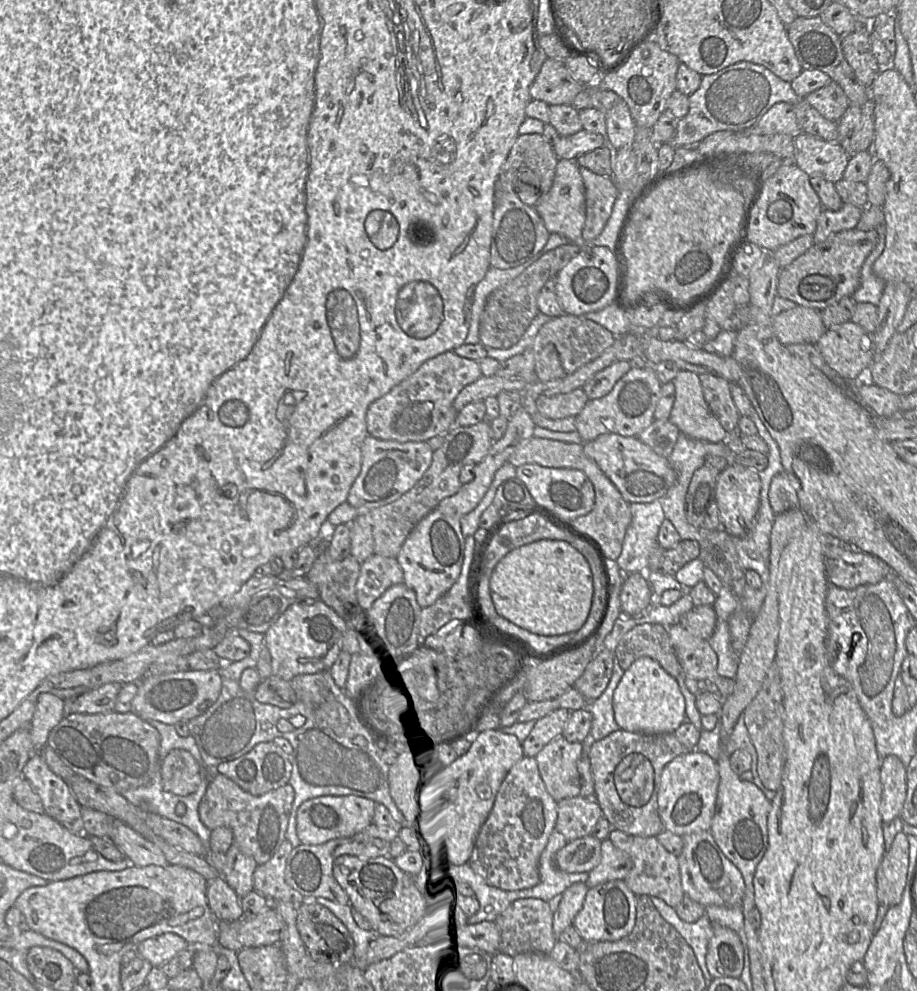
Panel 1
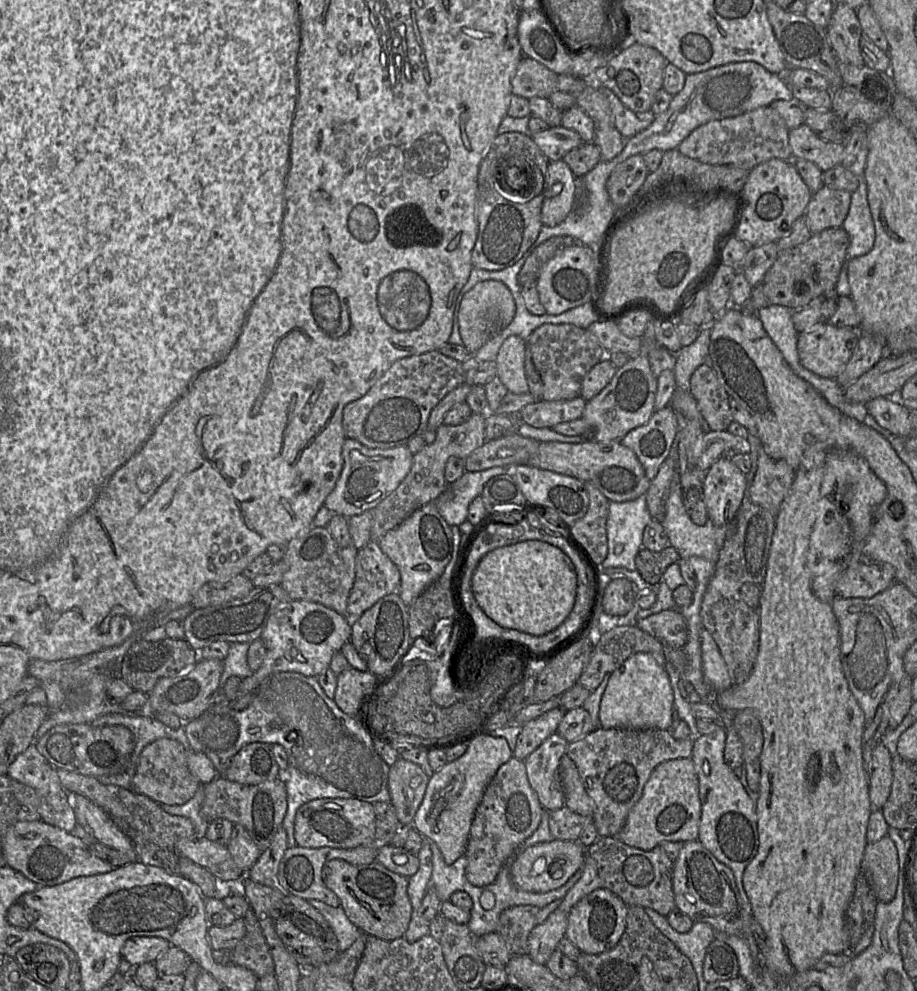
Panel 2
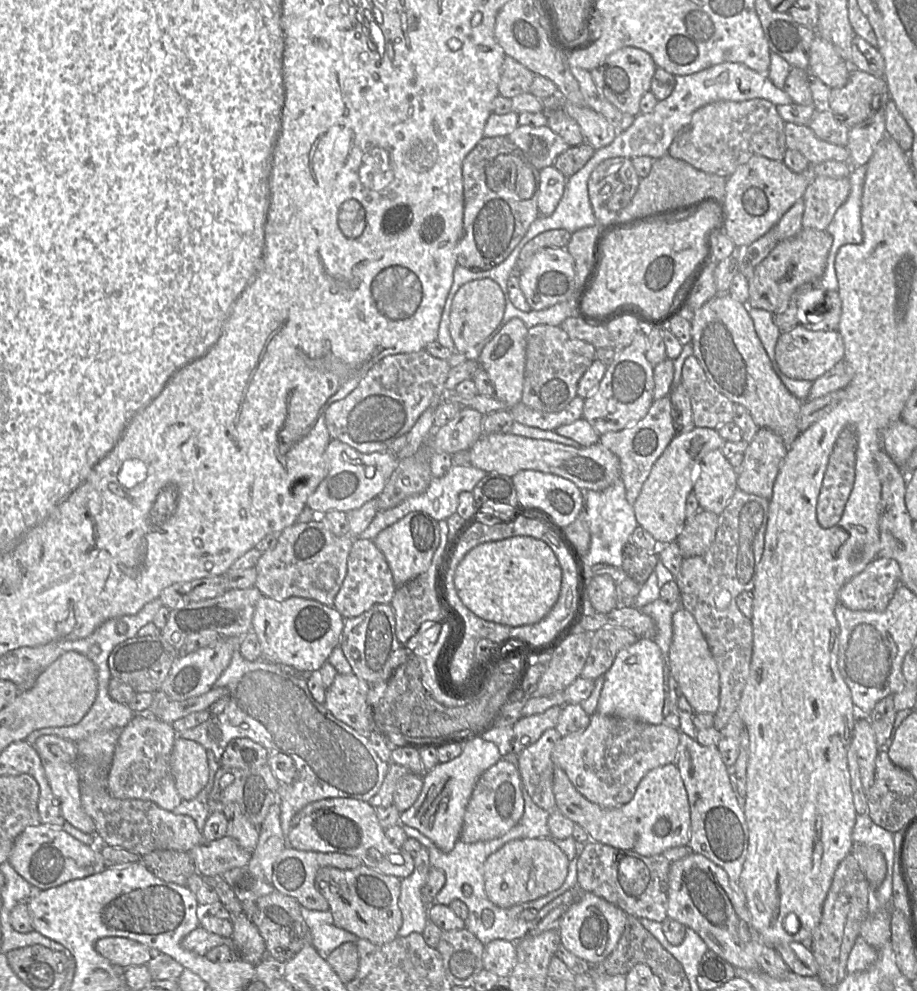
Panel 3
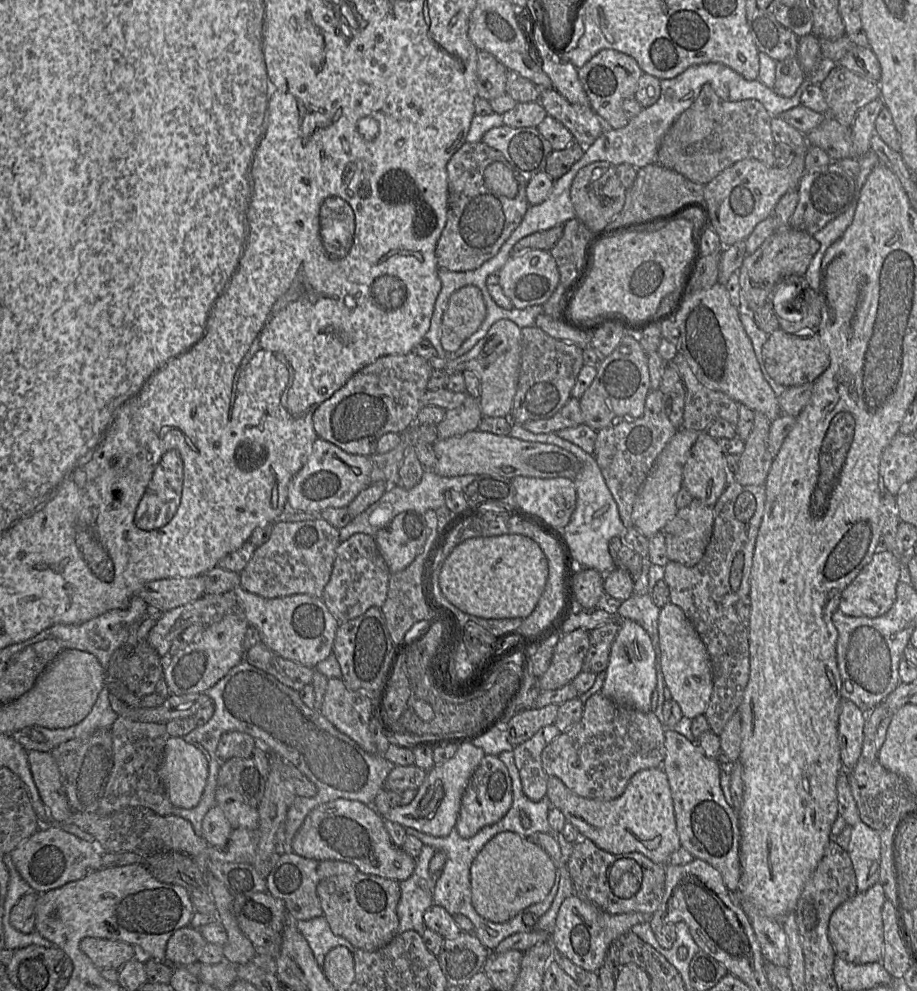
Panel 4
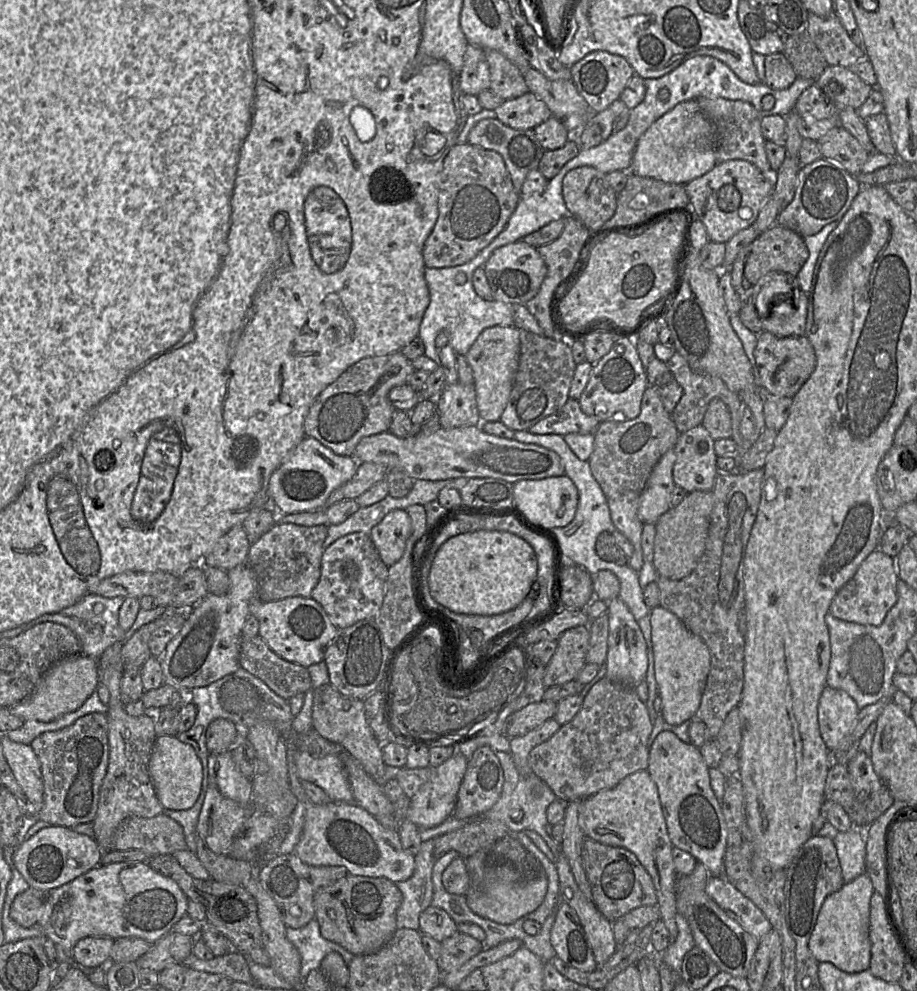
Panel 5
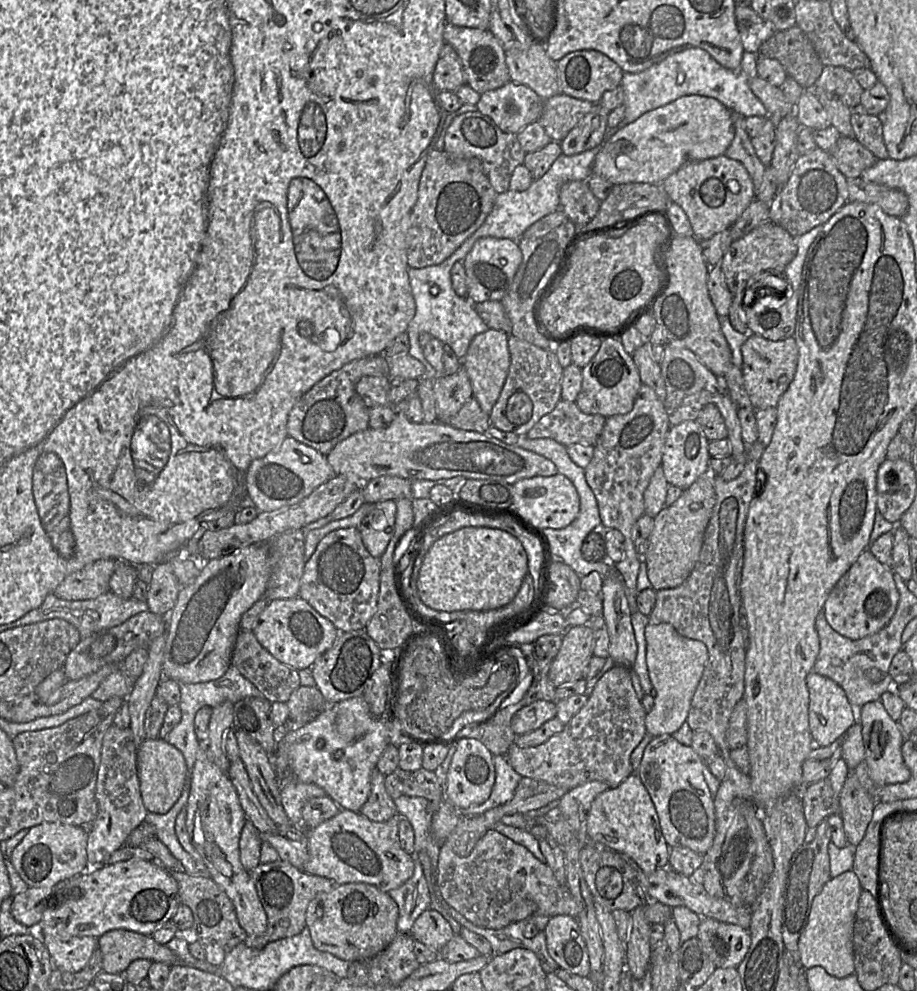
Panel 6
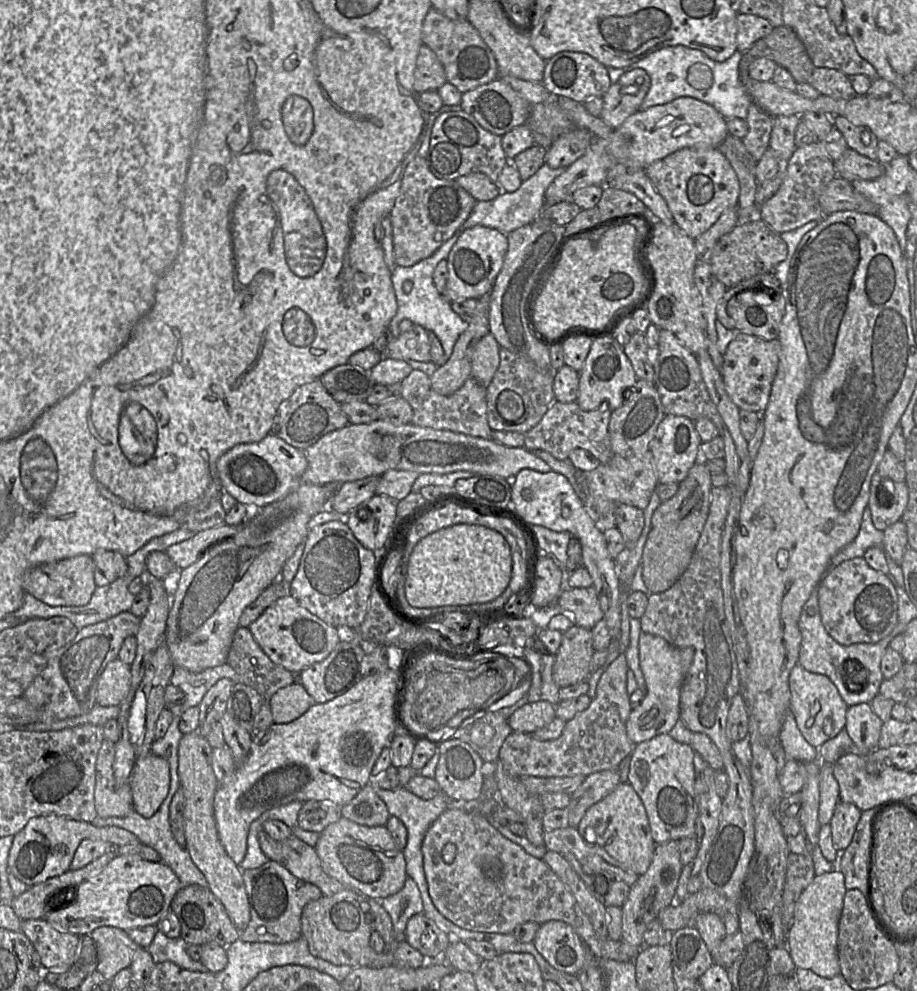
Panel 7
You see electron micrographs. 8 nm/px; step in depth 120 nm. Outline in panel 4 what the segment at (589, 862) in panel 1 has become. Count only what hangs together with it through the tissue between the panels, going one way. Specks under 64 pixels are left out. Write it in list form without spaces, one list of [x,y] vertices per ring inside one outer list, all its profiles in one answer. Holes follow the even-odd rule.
[[[511,831],[500,832],[490,839],[470,868],[471,902],[483,918],[505,923],[521,910],[543,901],[551,891],[556,866],[543,848]]]

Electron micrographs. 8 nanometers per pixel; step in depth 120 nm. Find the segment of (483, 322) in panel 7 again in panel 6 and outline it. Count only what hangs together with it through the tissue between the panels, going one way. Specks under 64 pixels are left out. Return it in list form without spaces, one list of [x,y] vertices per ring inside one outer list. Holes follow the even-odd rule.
[[[463,365],[452,375],[438,375],[434,379],[433,392],[436,400],[437,421],[456,415],[473,397],[472,385]]]

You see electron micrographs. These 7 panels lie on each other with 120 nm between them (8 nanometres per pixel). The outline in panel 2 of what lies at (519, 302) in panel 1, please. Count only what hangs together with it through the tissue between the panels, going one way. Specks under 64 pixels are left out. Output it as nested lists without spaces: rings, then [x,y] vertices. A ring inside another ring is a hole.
[[[554,236],[544,241],[529,256],[520,270],[518,274],[520,286],[526,283],[536,282],[541,269],[548,261],[550,261],[558,252],[576,245],[576,243],[577,241],[575,238],[571,236]]]

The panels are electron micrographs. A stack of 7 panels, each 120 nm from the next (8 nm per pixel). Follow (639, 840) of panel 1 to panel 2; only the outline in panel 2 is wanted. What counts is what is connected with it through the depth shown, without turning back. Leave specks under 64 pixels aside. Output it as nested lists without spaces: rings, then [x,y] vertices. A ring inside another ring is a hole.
[[[602,836],[587,848],[587,854],[597,864],[602,888],[617,895],[628,907],[651,908],[663,916],[676,908],[672,886],[674,861],[661,845],[644,851],[628,846],[614,837]]]

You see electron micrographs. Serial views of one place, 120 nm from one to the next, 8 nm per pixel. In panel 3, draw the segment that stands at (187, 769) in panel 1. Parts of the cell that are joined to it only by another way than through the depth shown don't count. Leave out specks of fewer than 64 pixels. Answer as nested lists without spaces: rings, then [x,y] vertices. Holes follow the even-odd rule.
[[[136,714],[122,728],[108,774],[107,790],[111,796],[118,799],[141,799],[152,801],[159,807],[173,811],[183,799],[179,795],[171,771],[171,755],[175,739],[178,737],[171,724],[160,721],[154,715]]]

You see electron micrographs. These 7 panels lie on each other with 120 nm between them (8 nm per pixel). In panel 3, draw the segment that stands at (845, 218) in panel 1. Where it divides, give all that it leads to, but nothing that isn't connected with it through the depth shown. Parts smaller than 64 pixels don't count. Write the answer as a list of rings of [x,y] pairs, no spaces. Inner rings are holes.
[[[815,177],[802,197],[804,201],[803,229],[826,230],[849,193],[849,178]]]

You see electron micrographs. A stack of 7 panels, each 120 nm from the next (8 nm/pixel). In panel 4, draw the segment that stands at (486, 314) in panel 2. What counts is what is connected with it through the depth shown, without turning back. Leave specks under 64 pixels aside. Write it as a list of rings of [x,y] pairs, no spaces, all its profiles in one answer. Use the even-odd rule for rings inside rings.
[[[466,285],[456,290],[449,298],[442,320],[442,348],[454,353],[478,330],[485,316],[486,306],[478,287]]]

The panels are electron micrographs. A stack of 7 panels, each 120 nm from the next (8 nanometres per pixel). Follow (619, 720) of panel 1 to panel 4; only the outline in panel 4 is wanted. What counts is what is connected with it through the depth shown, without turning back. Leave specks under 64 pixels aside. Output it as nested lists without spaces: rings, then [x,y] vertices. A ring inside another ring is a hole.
[[[621,620],[611,646],[606,677],[601,692],[608,698],[641,712],[651,712],[651,698],[657,684],[655,651],[646,630],[632,620]]]

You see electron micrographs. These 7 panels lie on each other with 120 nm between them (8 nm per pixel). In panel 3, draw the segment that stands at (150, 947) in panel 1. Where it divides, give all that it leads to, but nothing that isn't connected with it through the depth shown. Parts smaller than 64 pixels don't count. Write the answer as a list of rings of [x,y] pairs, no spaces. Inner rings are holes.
[[[105,937],[96,941],[95,950],[112,965],[124,968],[146,965],[154,954],[148,946],[125,937]]]

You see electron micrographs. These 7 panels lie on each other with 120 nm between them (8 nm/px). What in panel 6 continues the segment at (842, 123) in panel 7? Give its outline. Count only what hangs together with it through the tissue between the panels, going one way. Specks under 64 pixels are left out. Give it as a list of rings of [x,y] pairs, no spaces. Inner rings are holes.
[[[853,108],[851,125],[854,139],[867,148],[878,160],[888,158],[883,140],[882,115],[870,115],[862,112],[860,108]]]

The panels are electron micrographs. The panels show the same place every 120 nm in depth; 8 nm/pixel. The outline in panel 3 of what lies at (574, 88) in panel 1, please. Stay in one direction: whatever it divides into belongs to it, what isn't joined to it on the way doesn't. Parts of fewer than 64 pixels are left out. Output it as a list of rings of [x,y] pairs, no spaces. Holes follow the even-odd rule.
[[[505,56],[498,86],[499,95],[512,99],[519,94],[529,93],[533,79],[533,72],[512,57]]]

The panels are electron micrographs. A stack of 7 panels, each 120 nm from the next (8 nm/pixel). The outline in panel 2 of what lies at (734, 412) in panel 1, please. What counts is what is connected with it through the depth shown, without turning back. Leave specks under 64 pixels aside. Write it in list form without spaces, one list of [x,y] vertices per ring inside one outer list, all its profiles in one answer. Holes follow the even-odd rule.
[[[706,363],[692,374],[689,392],[710,430],[724,431],[734,421],[729,395],[720,384],[713,369]]]

